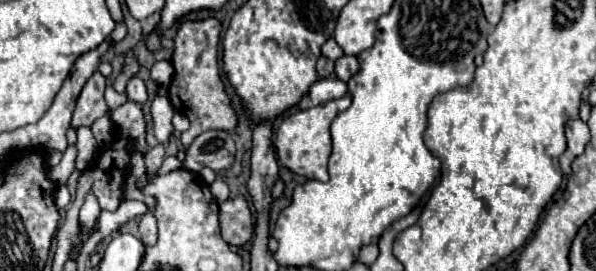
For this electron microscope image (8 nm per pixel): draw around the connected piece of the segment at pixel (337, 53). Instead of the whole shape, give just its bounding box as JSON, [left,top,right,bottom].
[321,39,343,61]

